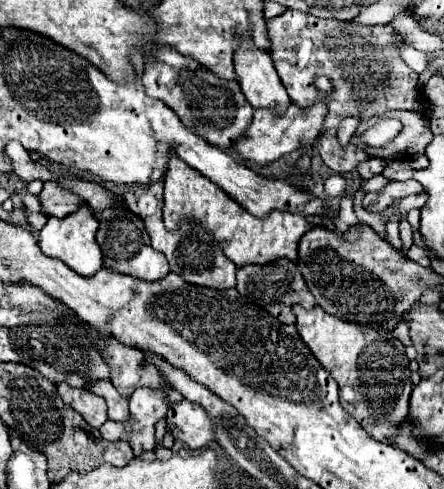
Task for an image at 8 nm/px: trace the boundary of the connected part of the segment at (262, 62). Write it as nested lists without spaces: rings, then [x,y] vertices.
[[[245,40],[235,54],[235,72],[241,90],[253,108],[273,108],[279,114],[285,114],[291,100],[267,52],[253,48],[253,44]]]

